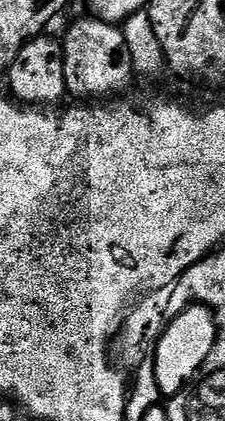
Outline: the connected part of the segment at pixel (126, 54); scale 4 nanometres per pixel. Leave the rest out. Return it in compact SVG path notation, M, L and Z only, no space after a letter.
M95 16L80 18L62 37L66 91L76 100L104 100L108 93L120 96L134 80L130 49L119 25Z

